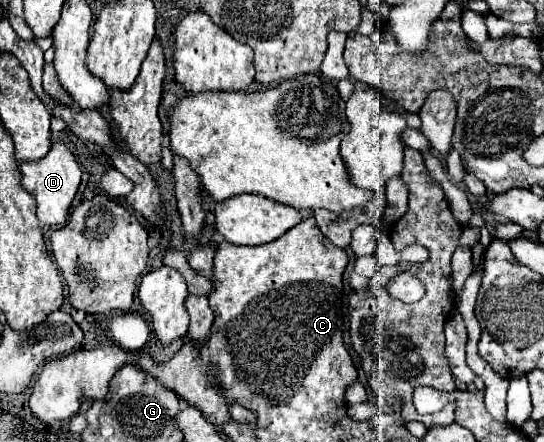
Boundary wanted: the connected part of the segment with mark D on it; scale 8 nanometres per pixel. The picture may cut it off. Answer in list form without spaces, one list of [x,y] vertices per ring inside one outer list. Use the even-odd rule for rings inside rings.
[[[53,143],[49,153],[43,159],[37,161],[25,161],[19,165],[21,169],[21,183],[23,187],[35,195],[37,199],[37,219],[43,227],[51,225],[65,225],[69,217],[69,207],[71,201],[77,193],[77,187],[81,183],[81,167],[75,159],[75,155],[63,145],[63,143]]]

